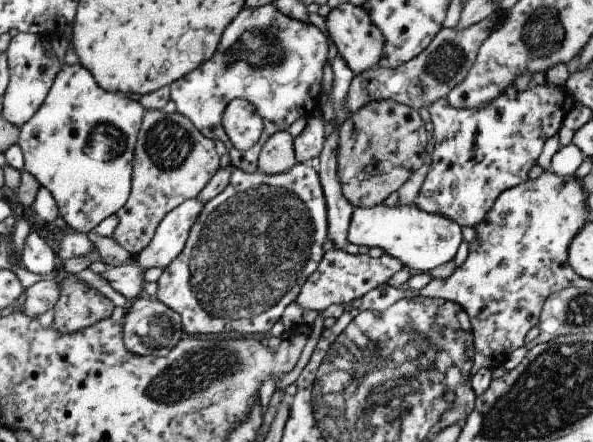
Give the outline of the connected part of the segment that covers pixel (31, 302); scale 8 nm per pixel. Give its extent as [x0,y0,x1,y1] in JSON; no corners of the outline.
[22,279,60,317]

